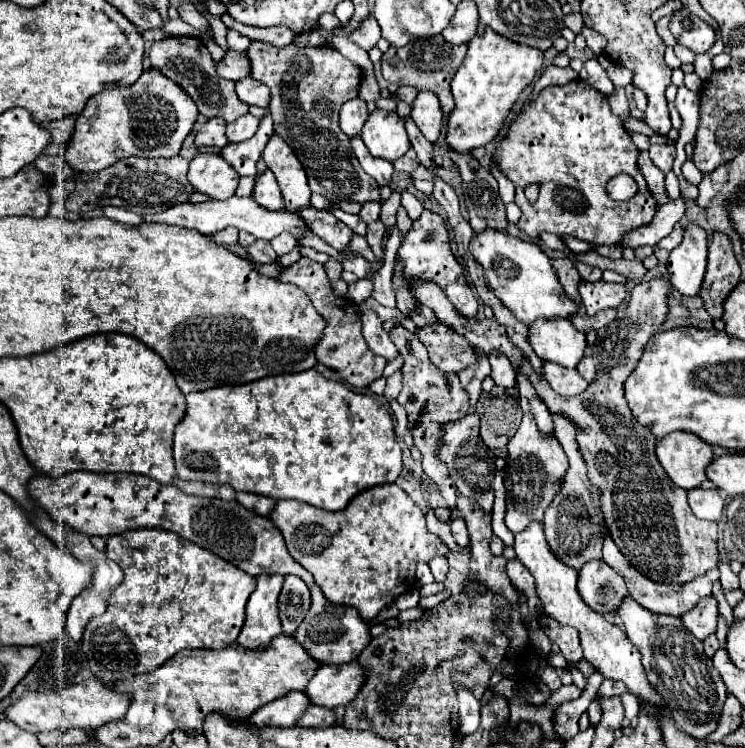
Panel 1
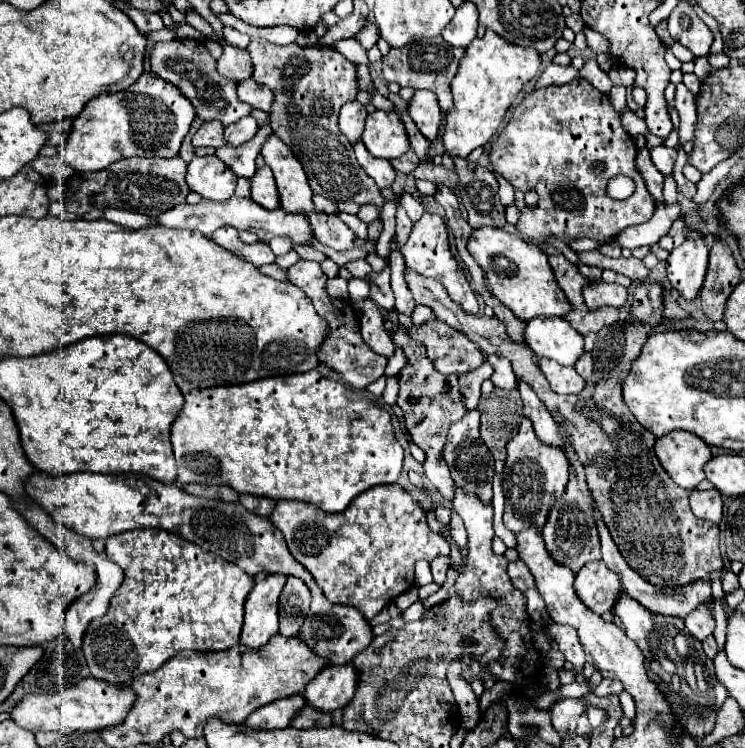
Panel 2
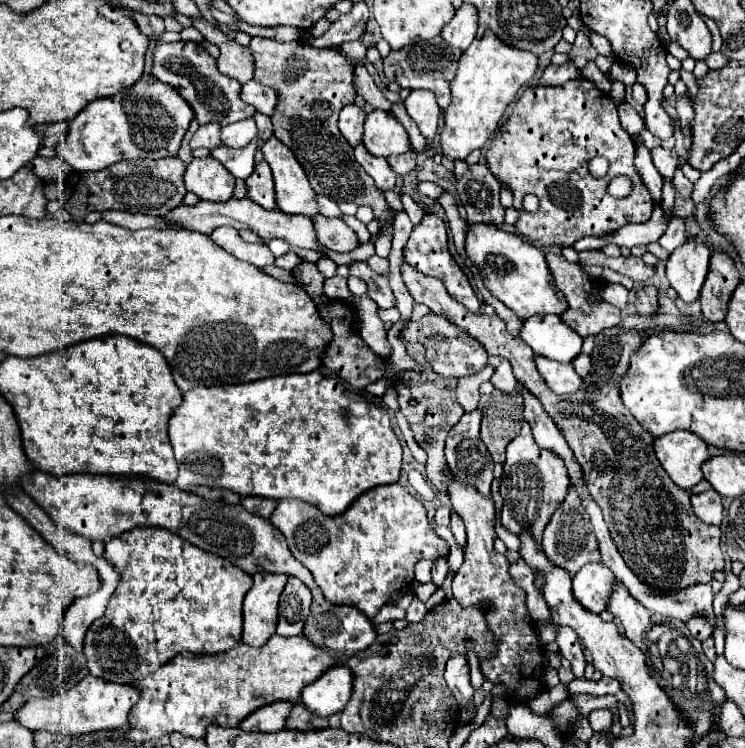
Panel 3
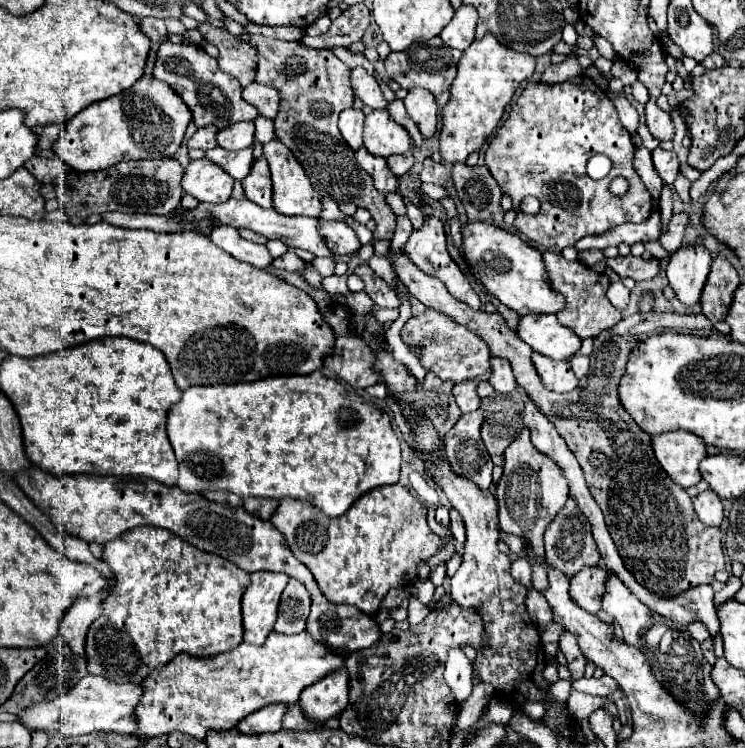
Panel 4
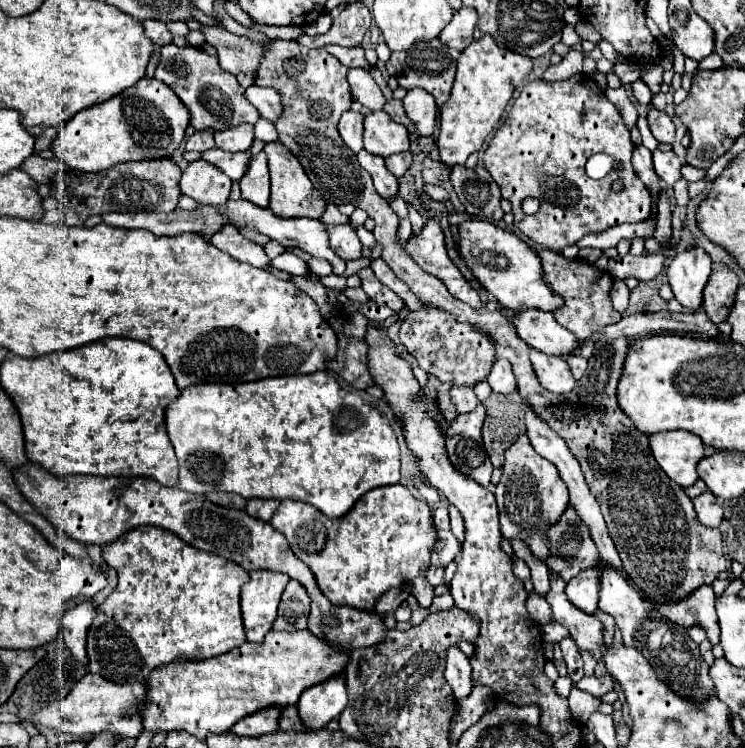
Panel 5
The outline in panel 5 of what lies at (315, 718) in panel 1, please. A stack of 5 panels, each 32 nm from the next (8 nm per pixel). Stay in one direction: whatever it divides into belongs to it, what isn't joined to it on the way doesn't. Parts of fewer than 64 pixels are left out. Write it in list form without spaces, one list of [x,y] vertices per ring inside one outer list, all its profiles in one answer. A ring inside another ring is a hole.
[[[296,706],[294,708],[282,708],[282,712],[280,712],[280,718],[278,718],[278,728],[280,730],[294,730],[294,732],[302,732],[304,730],[304,726],[302,726],[302,722],[298,720],[298,710],[296,710]]]

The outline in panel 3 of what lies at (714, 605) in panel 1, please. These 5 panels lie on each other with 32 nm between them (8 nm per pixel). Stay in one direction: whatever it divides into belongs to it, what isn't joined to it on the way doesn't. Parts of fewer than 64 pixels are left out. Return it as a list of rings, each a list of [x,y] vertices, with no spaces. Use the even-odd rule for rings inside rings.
[[[696,616],[694,620],[690,618],[690,620],[686,622],[686,628],[688,628],[700,642],[704,642],[706,638],[712,636],[712,628],[710,628],[710,624],[708,624],[702,616]]]

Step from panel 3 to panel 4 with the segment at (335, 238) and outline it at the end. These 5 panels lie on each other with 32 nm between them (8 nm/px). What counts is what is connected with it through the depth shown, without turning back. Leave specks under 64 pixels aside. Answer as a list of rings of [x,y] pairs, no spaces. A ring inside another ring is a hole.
[[[318,218],[318,222],[320,222],[320,232],[326,238],[326,244],[334,254],[348,256],[348,258],[356,256],[362,244],[356,232],[346,222],[326,222],[322,218]]]

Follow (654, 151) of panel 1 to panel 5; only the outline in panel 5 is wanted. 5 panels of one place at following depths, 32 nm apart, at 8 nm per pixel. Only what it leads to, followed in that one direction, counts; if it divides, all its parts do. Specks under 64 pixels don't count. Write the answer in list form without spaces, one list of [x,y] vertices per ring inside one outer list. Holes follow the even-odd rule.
[[[654,150],[654,170],[658,174],[660,180],[664,180],[668,186],[676,184],[682,176],[680,176],[680,168],[682,162],[678,160],[678,156],[670,150],[670,152],[662,152],[662,150]]]

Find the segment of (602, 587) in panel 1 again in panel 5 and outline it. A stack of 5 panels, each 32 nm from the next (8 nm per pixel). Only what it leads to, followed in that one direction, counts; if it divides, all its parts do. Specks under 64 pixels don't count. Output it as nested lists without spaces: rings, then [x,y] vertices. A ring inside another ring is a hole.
[[[590,568],[578,576],[574,576],[574,580],[570,580],[564,588],[566,598],[580,608],[582,612],[594,614],[596,612],[596,604],[598,604],[598,570]]]

